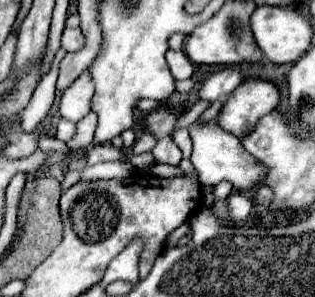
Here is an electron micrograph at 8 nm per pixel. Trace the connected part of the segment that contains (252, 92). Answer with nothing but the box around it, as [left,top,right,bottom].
[218,79,278,139]

